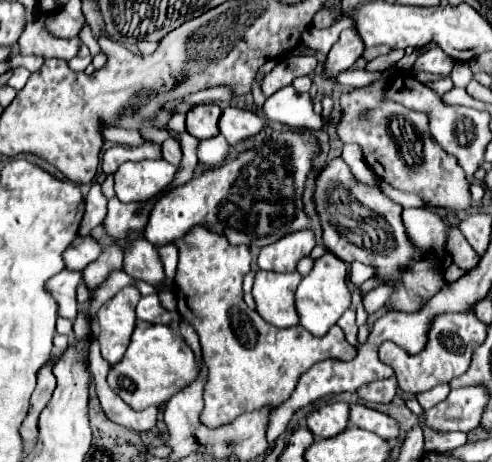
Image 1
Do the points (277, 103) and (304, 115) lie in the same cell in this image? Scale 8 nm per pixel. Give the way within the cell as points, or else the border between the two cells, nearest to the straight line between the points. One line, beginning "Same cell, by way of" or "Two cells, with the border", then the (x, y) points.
Same cell, by way of (291, 108)

